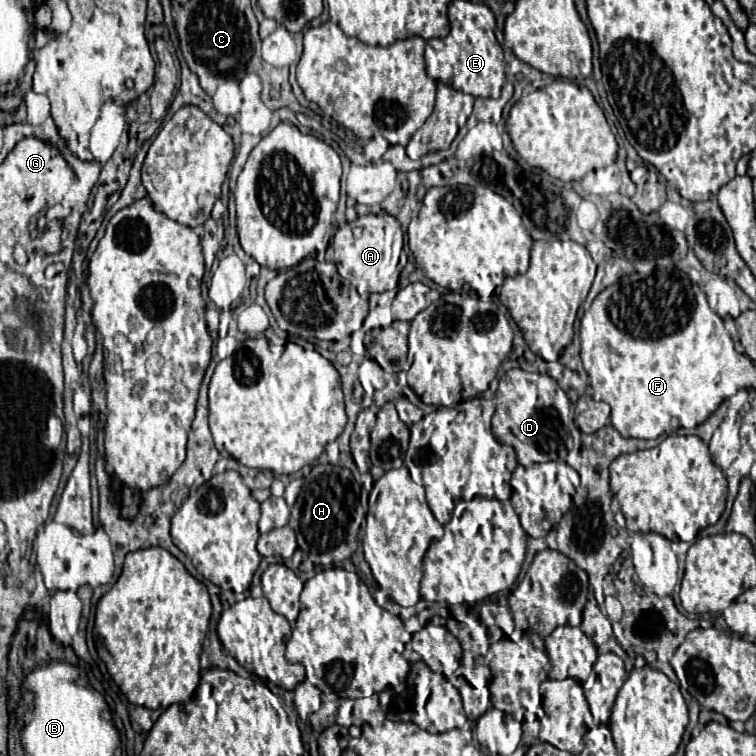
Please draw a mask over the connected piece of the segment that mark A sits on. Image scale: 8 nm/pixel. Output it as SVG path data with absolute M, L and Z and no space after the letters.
M368 214L348 222L334 234L325 259L336 264L338 274L348 280L360 295L383 293L399 286L401 272L408 262L403 247L404 233L394 216Z

